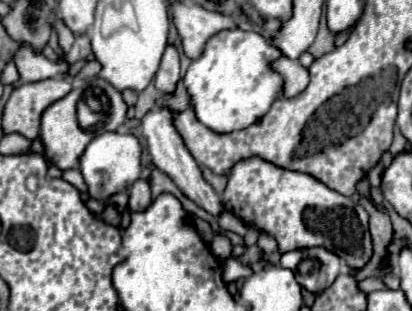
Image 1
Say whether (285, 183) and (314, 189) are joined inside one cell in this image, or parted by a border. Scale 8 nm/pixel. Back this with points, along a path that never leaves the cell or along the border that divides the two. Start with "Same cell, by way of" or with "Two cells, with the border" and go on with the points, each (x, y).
Same cell, by way of (294, 193)

